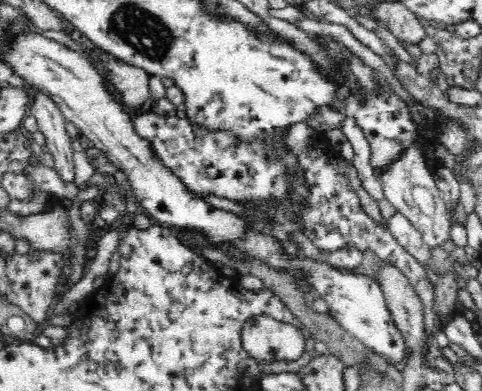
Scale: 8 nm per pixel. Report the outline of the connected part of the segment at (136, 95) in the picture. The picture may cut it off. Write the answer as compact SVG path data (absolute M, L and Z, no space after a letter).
M102 53L99 60L107 68L106 77L117 89L124 105L140 108L149 97L148 79L150 75L142 69L131 67L118 59L108 59L107 53Z

